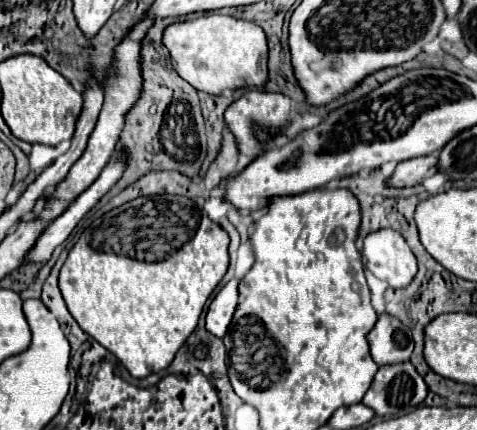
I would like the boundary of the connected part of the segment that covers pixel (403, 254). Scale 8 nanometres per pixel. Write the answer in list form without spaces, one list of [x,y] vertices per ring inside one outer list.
[[[381,228],[363,238],[367,268],[391,288],[405,288],[417,272],[417,260],[405,238],[393,228]]]

